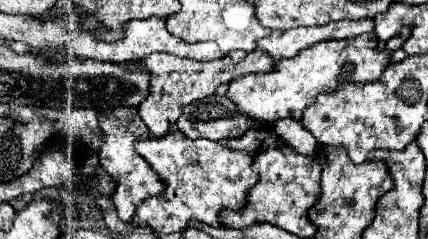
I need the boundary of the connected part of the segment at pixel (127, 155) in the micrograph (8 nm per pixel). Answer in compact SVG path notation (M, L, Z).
M135 107L101 109L99 129L103 133L101 149L99 149L99 163L109 173L109 177L115 181L115 189L113 189L111 199L115 203L119 217L123 221L127 221L127 219L131 219L131 215L135 215L135 207L139 201L143 201L151 195L159 195L163 191L163 183L161 183L159 175L147 165L147 161L133 147L135 139L147 137L149 131L147 131L147 125L143 123L143 119Z

